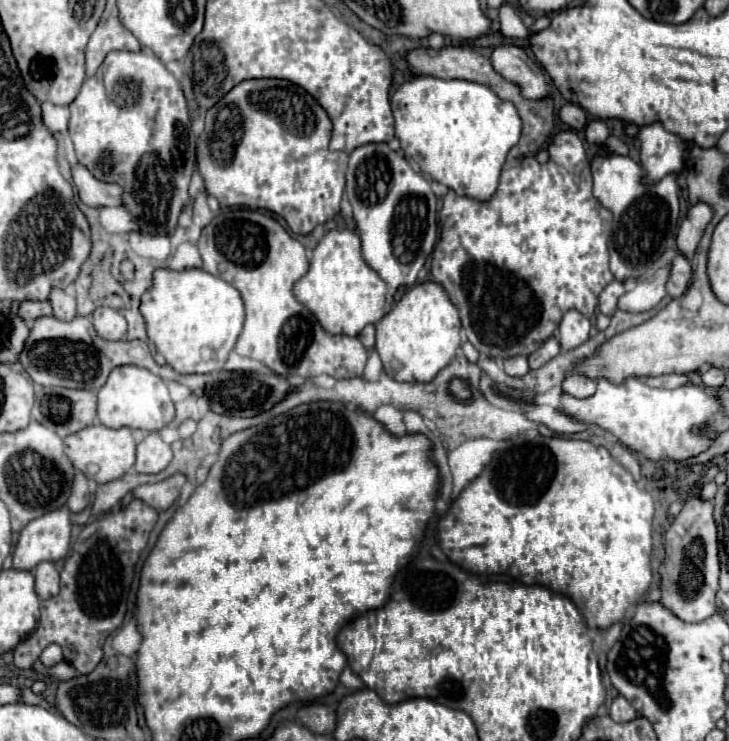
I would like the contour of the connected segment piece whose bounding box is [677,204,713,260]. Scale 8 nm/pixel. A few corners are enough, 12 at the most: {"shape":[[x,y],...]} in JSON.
{"shape":[[689,208],[677,234],[677,248],[693,258],[713,210]]}

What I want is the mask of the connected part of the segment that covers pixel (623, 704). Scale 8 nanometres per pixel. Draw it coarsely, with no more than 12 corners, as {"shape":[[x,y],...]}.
{"shape":[[623,696],[613,700],[609,714],[615,722],[629,722],[637,712]]}

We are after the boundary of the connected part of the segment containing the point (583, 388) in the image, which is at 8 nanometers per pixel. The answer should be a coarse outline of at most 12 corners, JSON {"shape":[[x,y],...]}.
{"shape":[[583,374],[563,380],[563,390],[575,398],[595,394],[595,380]]}

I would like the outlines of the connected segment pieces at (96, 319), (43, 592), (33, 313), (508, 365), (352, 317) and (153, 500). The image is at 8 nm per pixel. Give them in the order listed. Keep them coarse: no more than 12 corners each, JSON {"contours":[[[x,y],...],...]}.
{"contours":[[[107,306],[93,312],[93,326],[105,340],[121,340],[125,318]],[[53,562],[33,570],[41,600],[59,594],[59,570]],[[25,300],[17,312],[25,322],[51,316],[51,304]],[[527,356],[507,358],[503,362],[509,376],[529,372]],[[329,230],[293,286],[329,334],[393,306],[353,230]],[[183,474],[137,486],[135,498],[157,508],[159,512],[177,500]]]}

